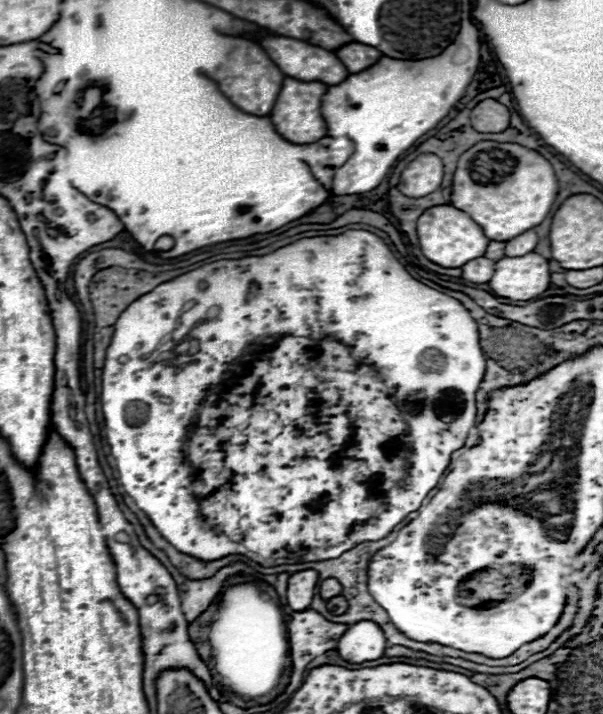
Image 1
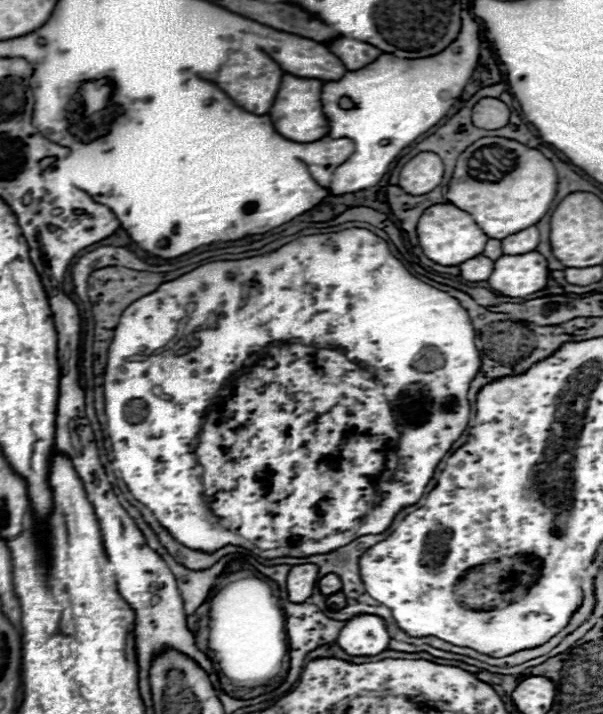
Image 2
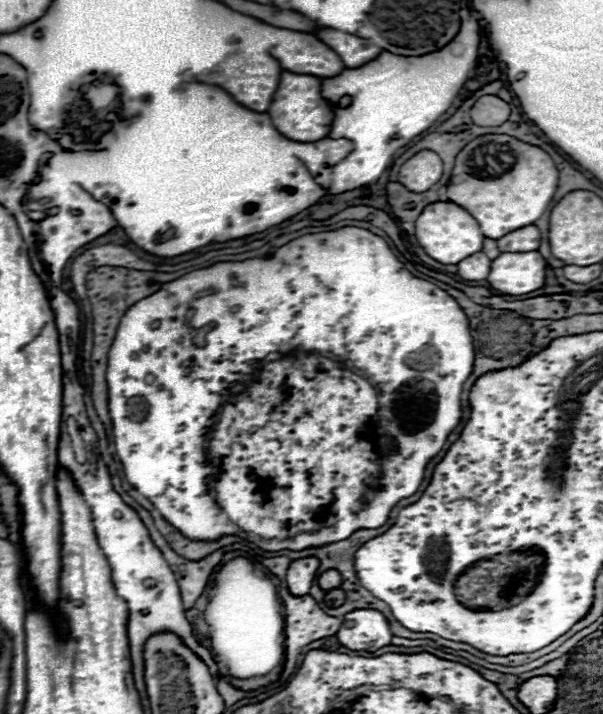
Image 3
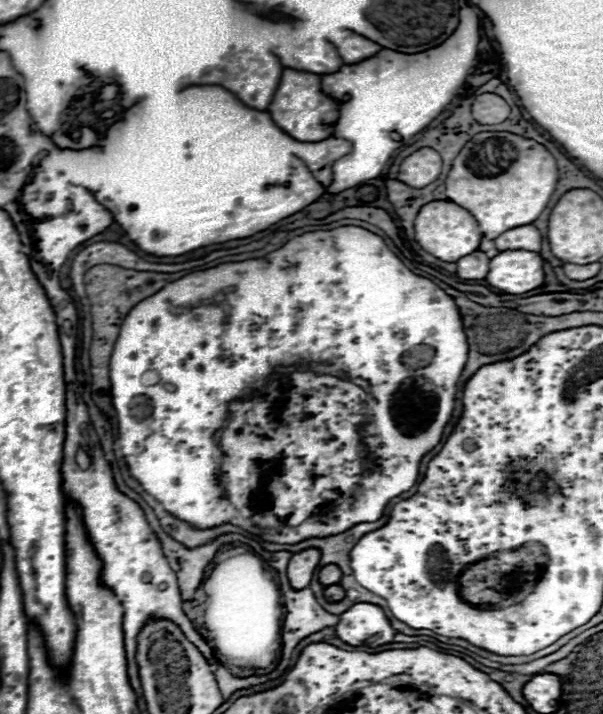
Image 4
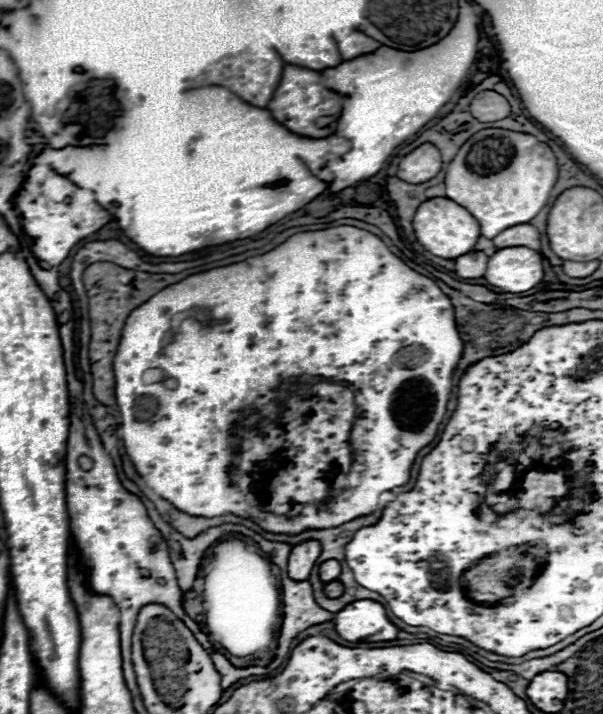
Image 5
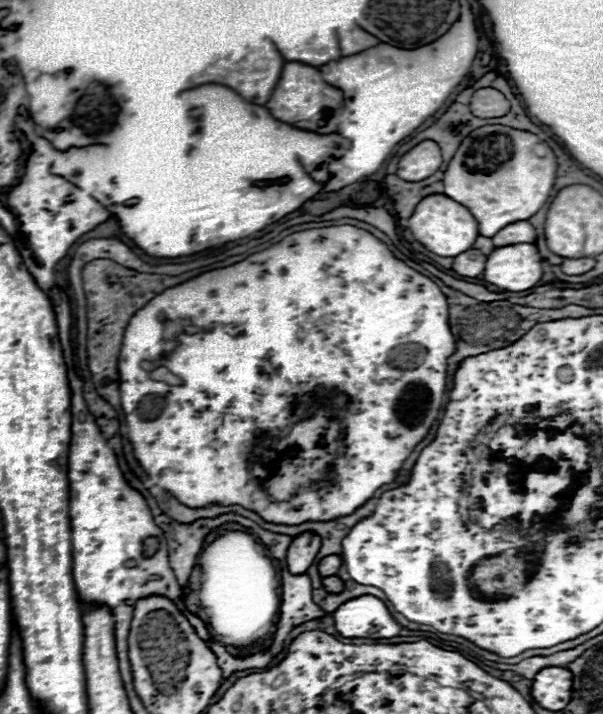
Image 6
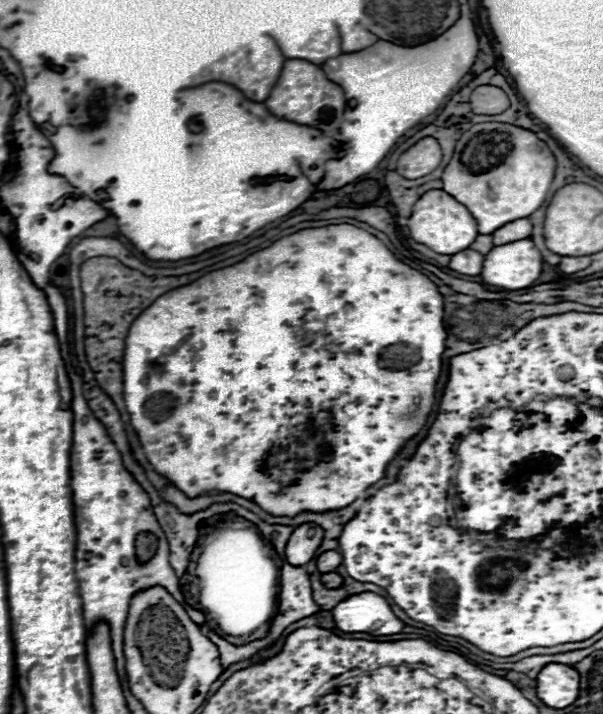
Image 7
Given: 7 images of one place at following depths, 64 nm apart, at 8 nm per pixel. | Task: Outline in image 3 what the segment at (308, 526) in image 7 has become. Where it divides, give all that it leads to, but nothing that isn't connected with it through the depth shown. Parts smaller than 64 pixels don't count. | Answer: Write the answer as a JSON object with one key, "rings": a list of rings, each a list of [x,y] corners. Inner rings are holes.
{"rings":[[[314,556],[292,560],[288,574],[286,574],[286,582],[288,582],[288,590],[294,596],[304,596],[310,592],[310,586],[316,578],[316,572],[318,572],[318,564],[320,562]]]}

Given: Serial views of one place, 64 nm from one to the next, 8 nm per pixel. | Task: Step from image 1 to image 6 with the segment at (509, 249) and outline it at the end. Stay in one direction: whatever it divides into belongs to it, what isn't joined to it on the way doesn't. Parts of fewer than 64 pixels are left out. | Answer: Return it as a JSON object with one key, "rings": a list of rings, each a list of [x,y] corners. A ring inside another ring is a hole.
{"rings":[[[526,220],[520,224],[510,224],[508,228],[502,228],[494,238],[494,246],[510,246],[510,244],[520,244],[520,242],[536,242],[536,230],[534,226]]]}

